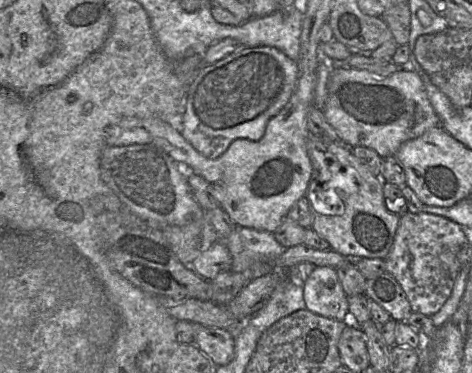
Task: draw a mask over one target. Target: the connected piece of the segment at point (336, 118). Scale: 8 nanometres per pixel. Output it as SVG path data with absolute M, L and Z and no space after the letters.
M334 67L331 69L327 89L328 97L323 114L341 142L350 148L363 146L375 150L381 157L394 156L404 142L421 136L433 127L441 126L424 83L415 71L399 70L389 76L378 76L367 70Z

